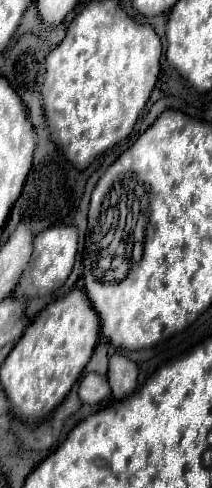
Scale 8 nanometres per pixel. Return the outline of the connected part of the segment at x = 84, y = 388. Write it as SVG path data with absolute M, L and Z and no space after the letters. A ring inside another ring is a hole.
M87 373L79 383L79 399L87 405L95 405L111 393L107 379L97 373Z

